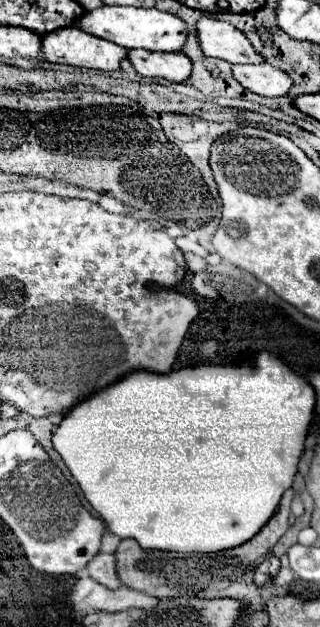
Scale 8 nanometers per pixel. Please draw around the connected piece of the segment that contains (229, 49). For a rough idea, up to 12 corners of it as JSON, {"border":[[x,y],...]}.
{"border":[[210,17],[196,21],[206,57],[262,63],[246,35]]}

